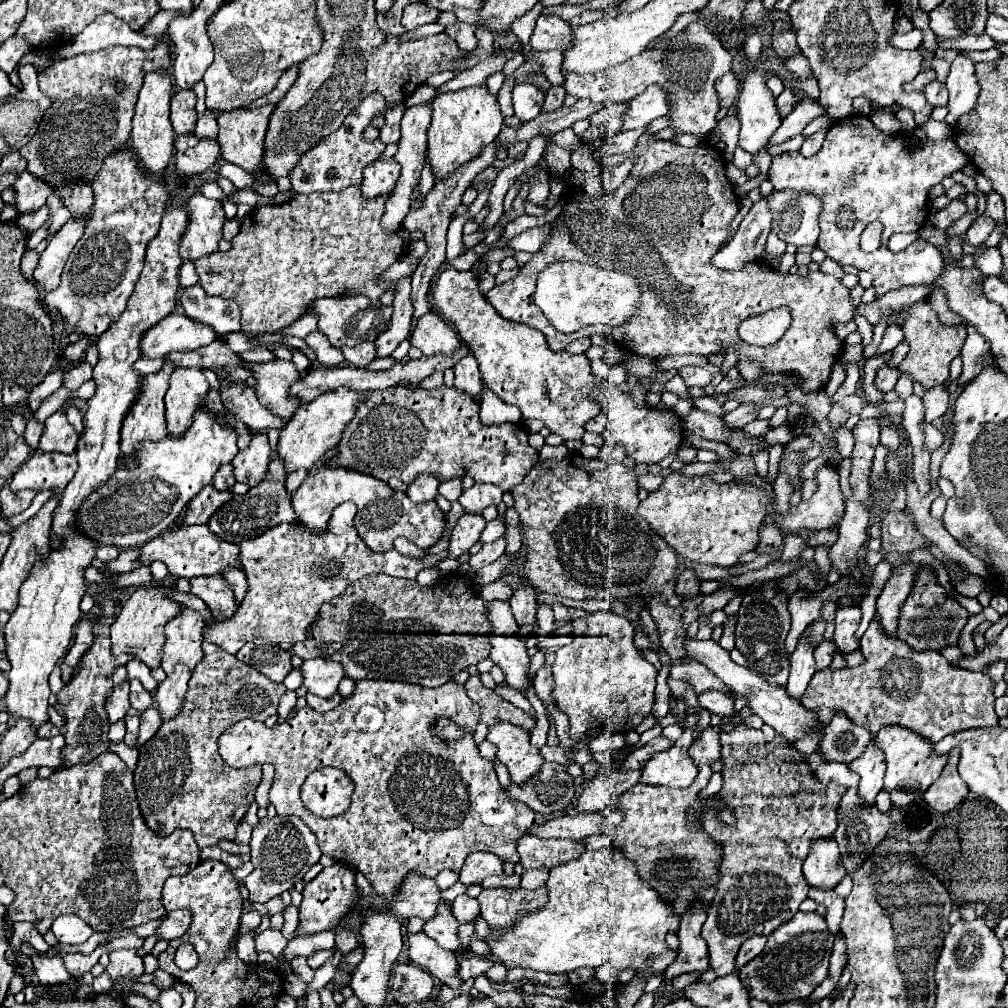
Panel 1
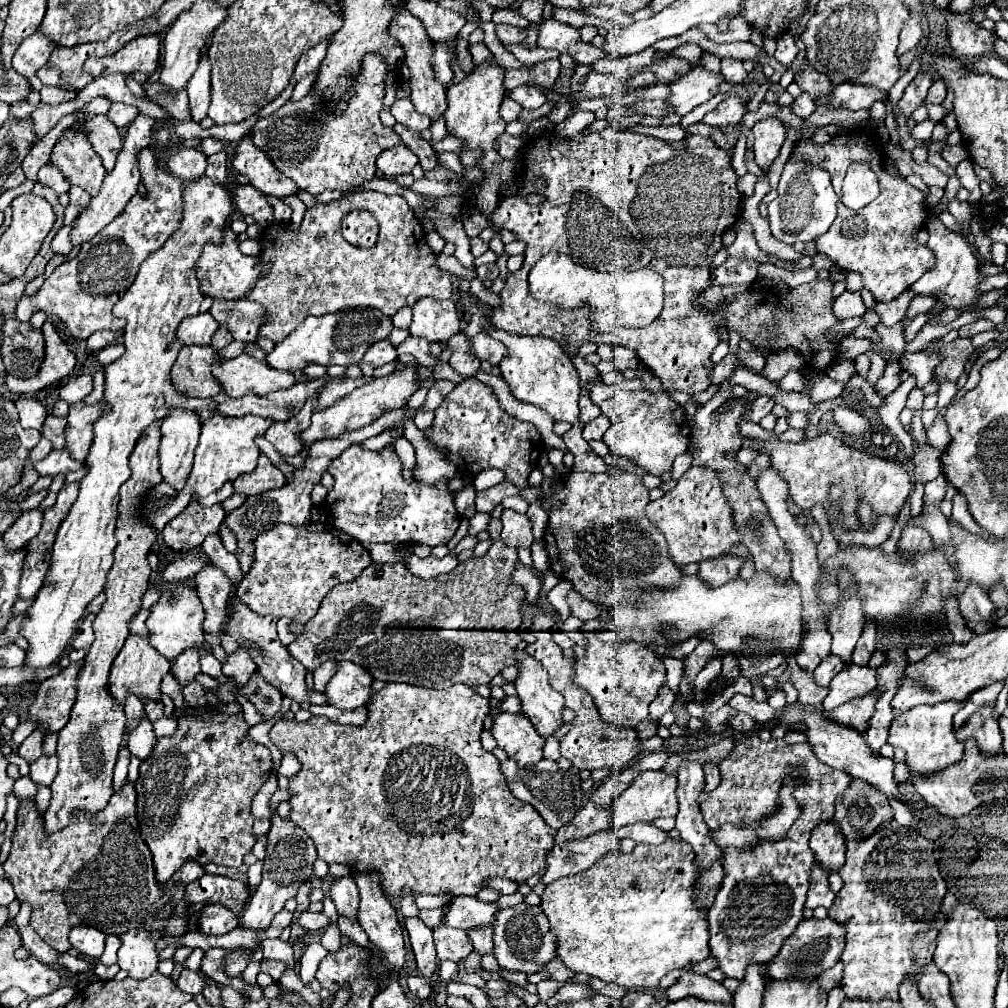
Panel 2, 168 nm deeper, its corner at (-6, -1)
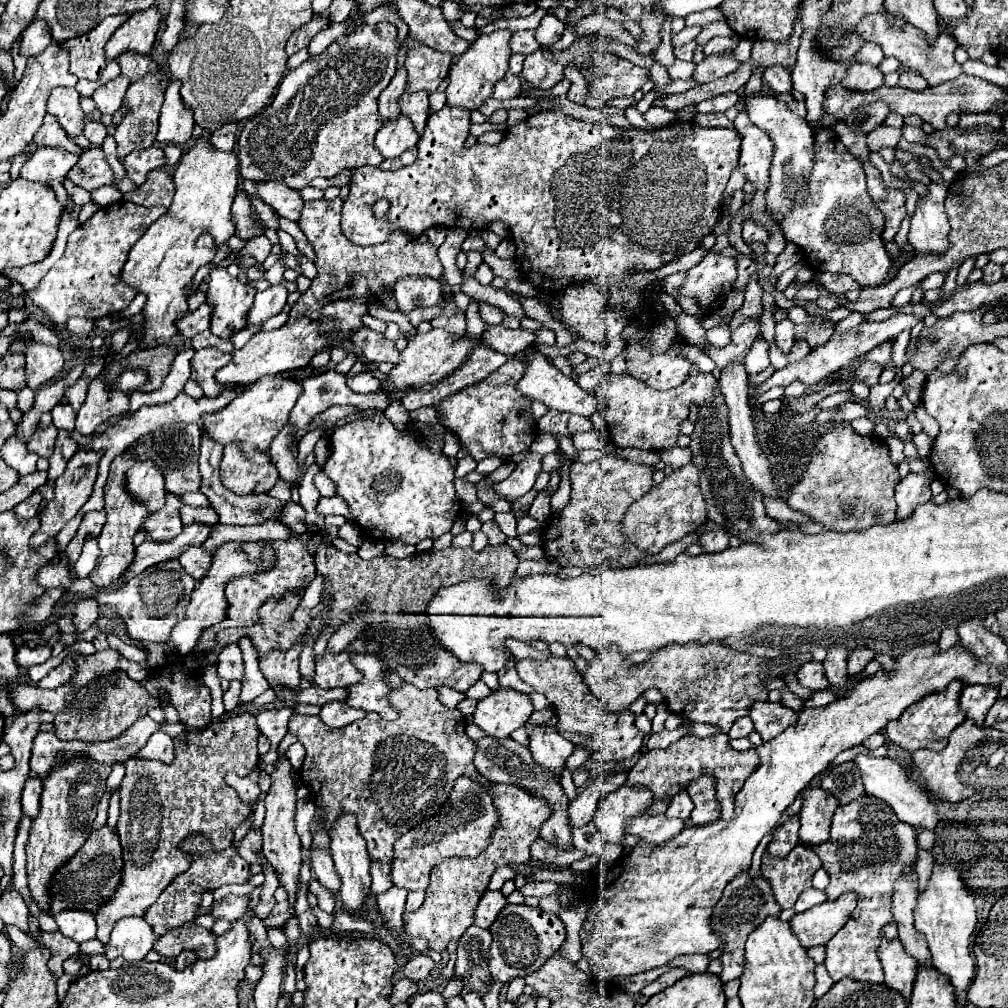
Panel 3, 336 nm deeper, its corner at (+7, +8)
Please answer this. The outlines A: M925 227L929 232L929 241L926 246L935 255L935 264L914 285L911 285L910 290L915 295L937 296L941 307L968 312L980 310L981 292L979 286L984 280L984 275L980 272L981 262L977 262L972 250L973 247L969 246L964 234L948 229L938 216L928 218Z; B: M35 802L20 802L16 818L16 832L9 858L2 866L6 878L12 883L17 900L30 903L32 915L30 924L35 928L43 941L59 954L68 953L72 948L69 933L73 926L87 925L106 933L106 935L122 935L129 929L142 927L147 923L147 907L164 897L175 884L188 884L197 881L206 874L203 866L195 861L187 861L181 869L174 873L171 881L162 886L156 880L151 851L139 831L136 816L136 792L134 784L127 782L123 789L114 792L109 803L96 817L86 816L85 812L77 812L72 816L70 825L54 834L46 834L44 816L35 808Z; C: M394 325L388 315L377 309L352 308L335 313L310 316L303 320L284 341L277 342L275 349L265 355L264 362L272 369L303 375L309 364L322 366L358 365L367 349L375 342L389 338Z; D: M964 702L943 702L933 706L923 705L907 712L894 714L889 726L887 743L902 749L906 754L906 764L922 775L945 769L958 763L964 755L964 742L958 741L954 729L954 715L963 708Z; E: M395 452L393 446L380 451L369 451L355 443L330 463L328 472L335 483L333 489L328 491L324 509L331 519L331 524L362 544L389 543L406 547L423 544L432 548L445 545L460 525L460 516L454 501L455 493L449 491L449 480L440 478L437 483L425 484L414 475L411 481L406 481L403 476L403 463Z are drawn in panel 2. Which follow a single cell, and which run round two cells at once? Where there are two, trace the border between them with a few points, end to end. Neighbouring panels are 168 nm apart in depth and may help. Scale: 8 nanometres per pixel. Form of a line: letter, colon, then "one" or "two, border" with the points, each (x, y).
A: one
B: one
C: one
D: one
E: one

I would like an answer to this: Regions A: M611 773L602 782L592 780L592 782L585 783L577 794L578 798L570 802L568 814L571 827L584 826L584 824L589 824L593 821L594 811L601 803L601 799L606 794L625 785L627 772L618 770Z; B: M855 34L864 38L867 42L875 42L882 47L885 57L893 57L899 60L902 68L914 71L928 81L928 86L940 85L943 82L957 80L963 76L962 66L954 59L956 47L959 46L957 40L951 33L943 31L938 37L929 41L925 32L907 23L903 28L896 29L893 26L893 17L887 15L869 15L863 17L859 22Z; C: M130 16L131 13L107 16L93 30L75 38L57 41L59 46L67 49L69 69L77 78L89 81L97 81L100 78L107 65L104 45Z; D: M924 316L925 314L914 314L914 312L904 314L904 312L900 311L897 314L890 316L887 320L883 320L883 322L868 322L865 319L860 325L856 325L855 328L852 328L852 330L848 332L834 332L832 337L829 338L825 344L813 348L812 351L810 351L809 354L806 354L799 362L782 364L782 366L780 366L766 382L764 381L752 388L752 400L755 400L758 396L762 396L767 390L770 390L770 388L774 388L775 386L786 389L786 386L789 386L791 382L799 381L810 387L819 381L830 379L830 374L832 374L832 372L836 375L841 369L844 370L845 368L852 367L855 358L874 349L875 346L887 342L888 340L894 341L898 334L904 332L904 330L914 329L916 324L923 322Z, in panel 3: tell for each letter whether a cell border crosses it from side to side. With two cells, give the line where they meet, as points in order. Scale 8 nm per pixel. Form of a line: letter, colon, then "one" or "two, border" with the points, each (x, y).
A: one
B: one
C: one
D: one

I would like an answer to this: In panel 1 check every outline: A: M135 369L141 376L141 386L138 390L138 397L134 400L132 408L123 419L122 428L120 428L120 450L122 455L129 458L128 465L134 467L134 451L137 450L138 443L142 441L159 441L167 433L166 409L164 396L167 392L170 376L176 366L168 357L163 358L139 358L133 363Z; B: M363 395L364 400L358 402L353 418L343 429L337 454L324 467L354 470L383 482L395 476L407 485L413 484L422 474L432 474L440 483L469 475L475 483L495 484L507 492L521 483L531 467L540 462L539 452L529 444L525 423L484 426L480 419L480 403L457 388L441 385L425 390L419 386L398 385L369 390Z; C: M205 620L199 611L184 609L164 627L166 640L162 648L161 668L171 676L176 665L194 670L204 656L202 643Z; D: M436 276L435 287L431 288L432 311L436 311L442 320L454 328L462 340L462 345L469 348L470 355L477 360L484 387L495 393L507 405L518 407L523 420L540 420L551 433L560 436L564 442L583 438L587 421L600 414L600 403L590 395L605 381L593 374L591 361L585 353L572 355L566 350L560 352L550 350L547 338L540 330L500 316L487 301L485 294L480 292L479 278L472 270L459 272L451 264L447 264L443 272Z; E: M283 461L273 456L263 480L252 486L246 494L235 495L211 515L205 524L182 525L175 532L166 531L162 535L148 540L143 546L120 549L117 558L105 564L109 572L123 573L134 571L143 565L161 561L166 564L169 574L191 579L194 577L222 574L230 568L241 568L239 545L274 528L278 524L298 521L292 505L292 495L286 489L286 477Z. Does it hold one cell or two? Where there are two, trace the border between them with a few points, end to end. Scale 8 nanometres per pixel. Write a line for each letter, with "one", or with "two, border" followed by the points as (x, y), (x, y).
A: two, border (165, 357), (163, 365), (157, 371), (142, 376)
B: one
C: one
D: one
E: two, border (207, 525), (221, 539), (238, 545)

